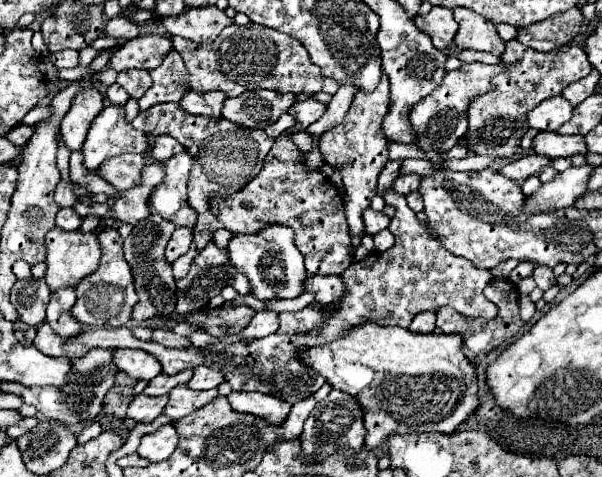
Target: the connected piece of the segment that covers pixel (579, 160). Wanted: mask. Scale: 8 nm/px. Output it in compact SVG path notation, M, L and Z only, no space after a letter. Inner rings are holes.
M577 155L577 157L561 157L561 159L553 159L553 169L555 171L565 171L569 167L579 167L579 165L585 165L585 157L583 155Z

